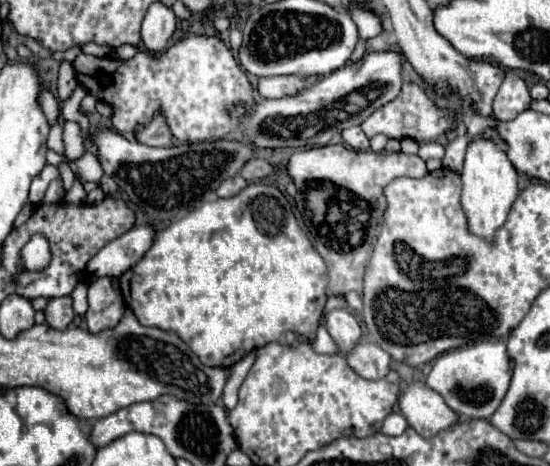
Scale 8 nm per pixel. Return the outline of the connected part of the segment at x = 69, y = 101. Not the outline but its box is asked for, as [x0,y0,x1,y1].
[62,82,88,134]

